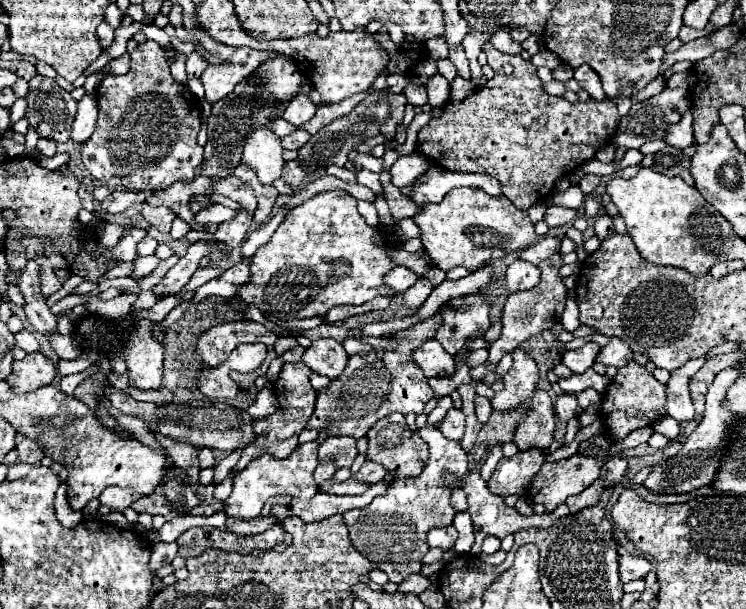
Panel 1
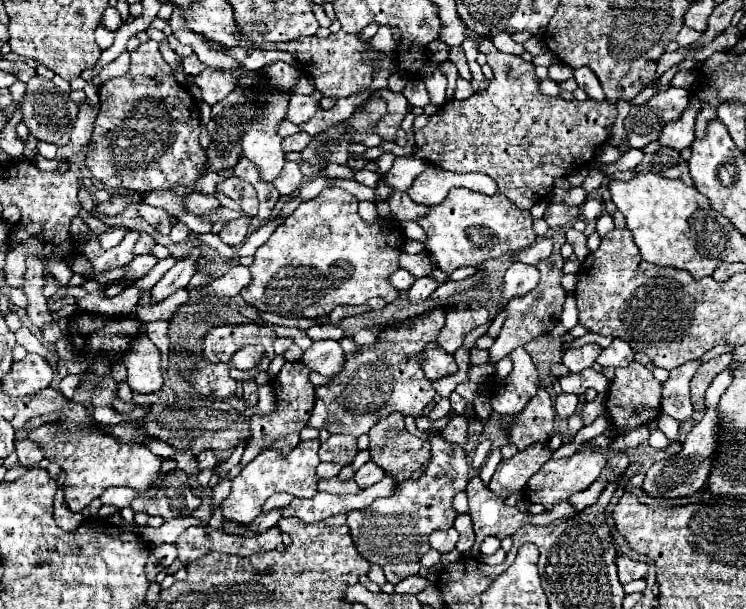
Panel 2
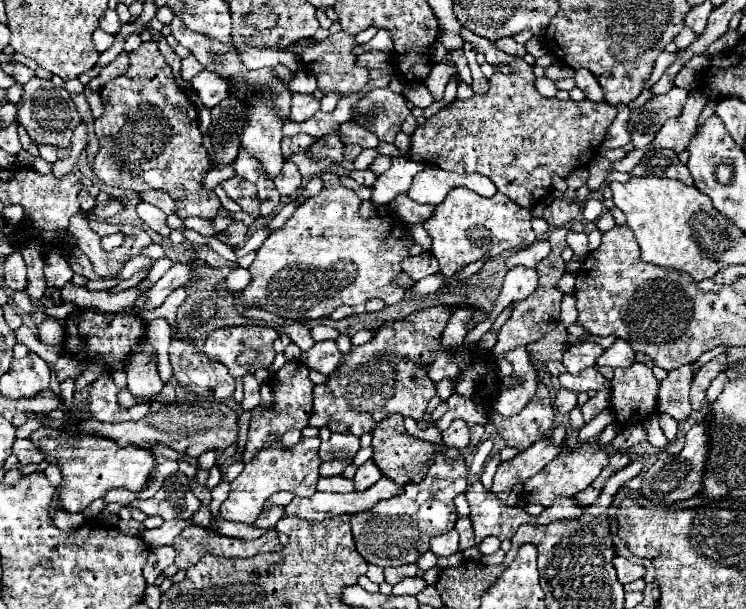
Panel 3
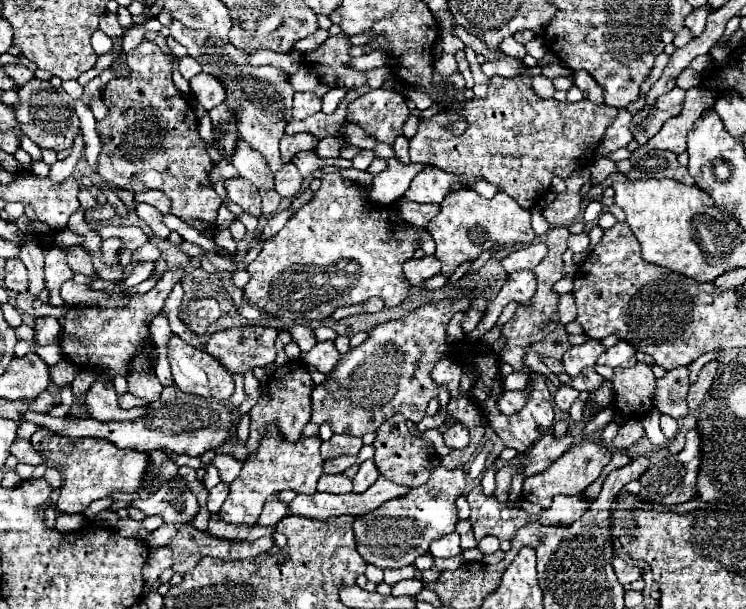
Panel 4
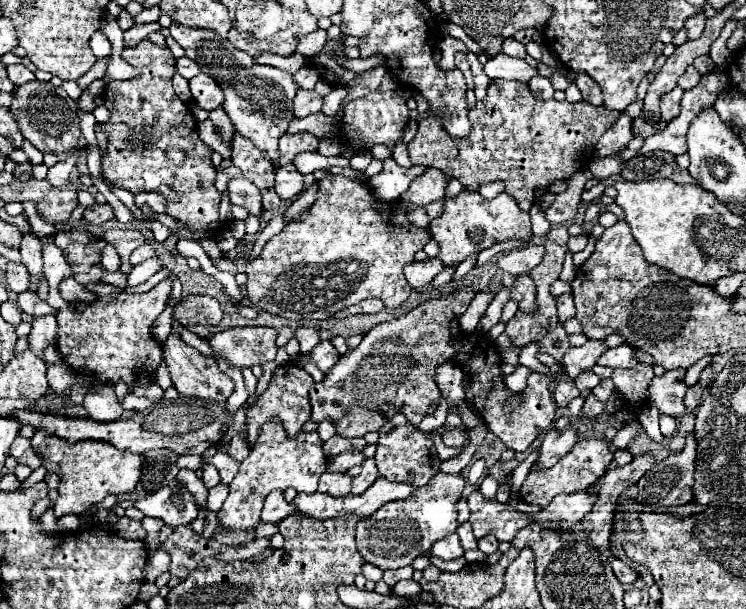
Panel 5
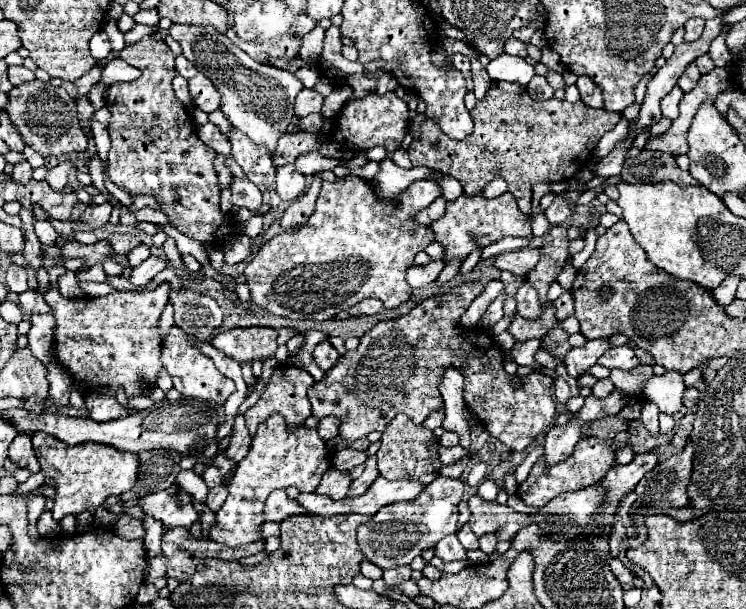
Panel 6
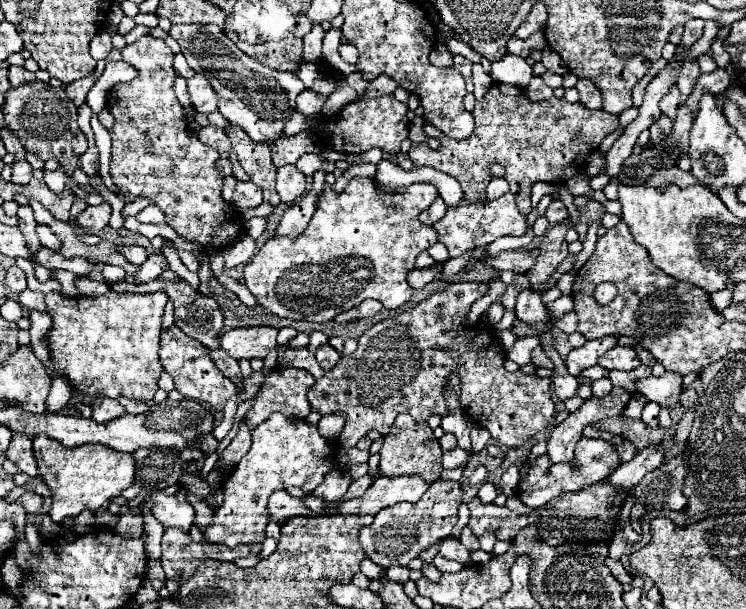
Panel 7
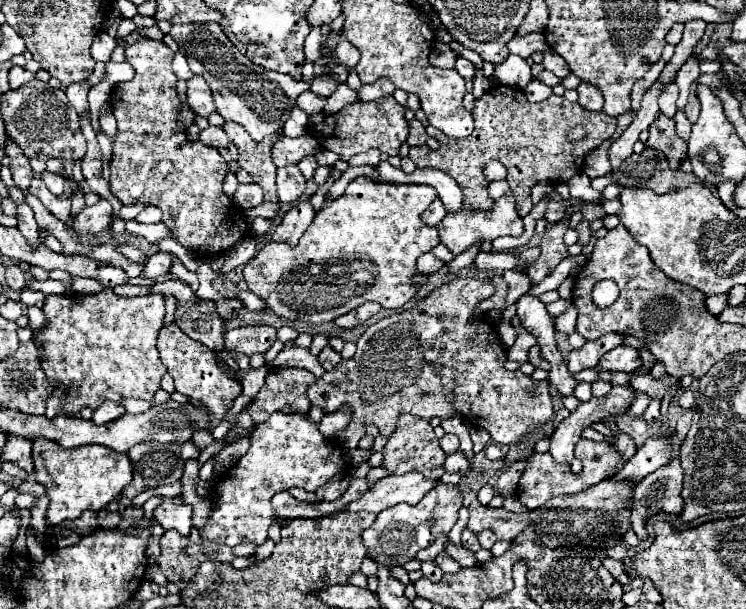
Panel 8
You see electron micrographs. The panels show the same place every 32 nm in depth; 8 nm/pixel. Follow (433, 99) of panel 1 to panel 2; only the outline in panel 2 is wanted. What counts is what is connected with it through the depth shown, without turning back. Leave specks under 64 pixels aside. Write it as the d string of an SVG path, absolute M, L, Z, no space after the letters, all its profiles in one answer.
M436 66L434 72L424 79L424 84L428 90L431 104L443 105L446 101L447 78L440 66Z

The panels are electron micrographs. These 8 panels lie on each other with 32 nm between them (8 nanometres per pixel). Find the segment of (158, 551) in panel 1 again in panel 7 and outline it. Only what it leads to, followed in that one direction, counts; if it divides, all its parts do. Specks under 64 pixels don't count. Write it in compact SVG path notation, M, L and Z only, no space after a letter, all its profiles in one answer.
M150 560L150 562L148 562L146 578L148 578L148 580L166 580L164 570L162 570L162 566L160 566L160 562L158 562L158 560Z

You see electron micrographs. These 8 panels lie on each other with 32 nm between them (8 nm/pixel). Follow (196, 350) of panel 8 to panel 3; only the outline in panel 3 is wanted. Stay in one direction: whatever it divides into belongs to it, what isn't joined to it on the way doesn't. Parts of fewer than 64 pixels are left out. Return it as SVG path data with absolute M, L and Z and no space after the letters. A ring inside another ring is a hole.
M172 338L170 364L176 382L186 390L214 400L226 400L234 394L234 378L228 374L228 368L220 366L220 362L212 362L184 340ZM200 360L206 362L200 364Z

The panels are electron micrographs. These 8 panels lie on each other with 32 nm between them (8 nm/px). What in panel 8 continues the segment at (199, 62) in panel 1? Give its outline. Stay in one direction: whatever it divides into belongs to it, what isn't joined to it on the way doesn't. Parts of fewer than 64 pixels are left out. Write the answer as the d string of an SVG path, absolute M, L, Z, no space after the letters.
M176 52L176 54L174 54L174 74L176 74L180 80L190 80L190 78L194 76L192 70L188 68L188 62L186 62L186 58L184 58L182 52Z

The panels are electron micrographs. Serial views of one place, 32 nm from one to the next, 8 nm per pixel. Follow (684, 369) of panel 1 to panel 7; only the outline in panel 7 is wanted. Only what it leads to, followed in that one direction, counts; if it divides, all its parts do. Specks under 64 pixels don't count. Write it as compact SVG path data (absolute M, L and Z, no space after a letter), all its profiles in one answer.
M664 374L660 378L648 376L636 380L636 390L644 394L648 400L658 402L660 406L666 406L668 410L678 404L678 398L682 394L682 378L678 374Z

